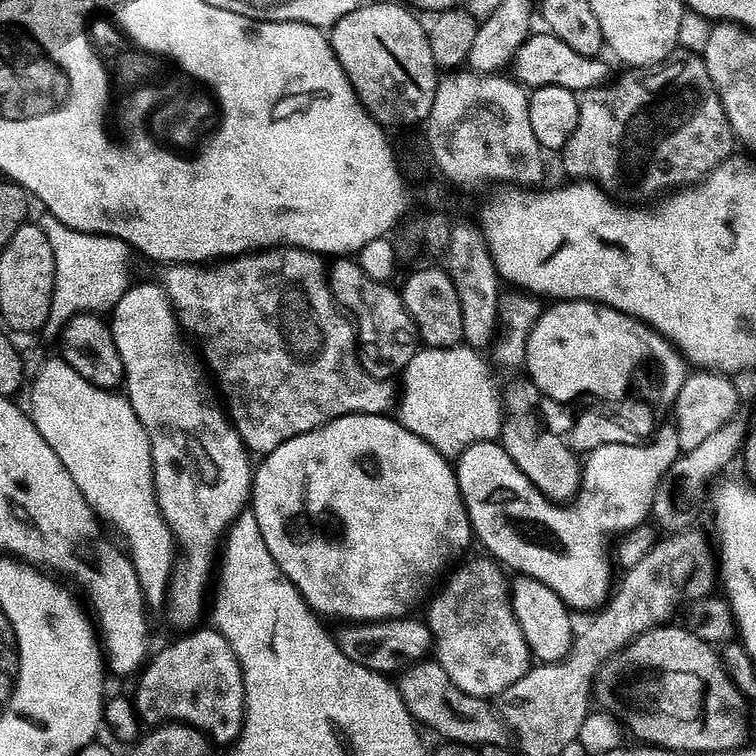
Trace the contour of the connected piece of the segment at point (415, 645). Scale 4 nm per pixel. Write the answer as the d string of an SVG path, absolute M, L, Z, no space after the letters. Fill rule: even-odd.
M393 618L391 620L369 620L367 622L352 622L340 633L335 633L334 639L342 654L350 658L350 662L358 662L358 666L370 668L381 674L399 674L413 664L419 664L429 655L434 644L434 633L423 619Z

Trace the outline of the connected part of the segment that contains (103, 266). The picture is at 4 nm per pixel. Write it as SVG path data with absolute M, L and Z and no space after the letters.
M44 214L41 217L38 223L54 256L54 284L50 310L41 328L40 338L55 343L70 318L83 312L104 314L117 304L118 298L130 286L130 279L128 280L130 249L124 241L114 239L112 236L75 232L53 216Z

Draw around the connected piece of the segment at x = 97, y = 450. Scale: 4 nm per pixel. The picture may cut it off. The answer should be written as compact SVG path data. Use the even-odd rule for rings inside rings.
M53 358L32 380L30 419L50 450L58 454L92 511L105 525L113 524L128 543L126 555L138 574L145 605L161 605L178 549L156 505L148 435L132 407L122 402L119 391L94 386L66 361Z

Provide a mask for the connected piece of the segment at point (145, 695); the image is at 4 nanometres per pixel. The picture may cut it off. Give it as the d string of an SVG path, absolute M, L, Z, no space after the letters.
M200 626L177 636L180 637L173 644L166 645L143 665L138 676L140 681L136 684L135 715L143 723L145 720L148 726L179 722L203 732L213 745L231 745L240 736L240 728L244 725L244 673L240 670L238 658L230 642L211 626Z

